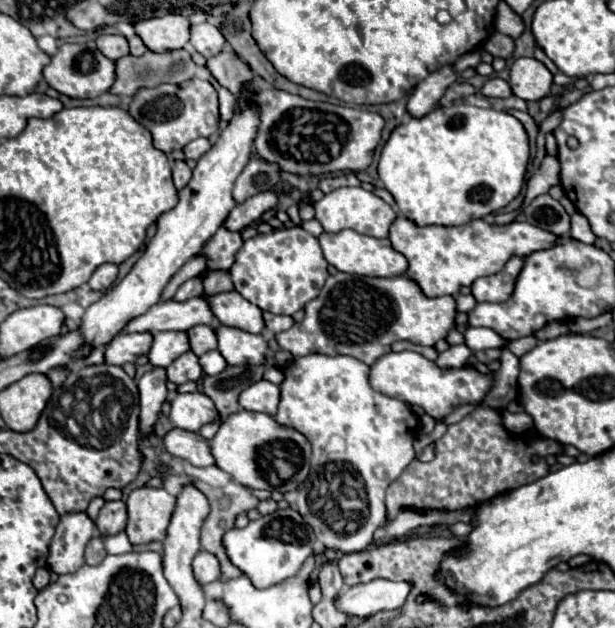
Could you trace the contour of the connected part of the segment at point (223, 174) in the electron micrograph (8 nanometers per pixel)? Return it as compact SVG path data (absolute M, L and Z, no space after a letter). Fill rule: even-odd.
M249 88L237 96L233 120L221 132L211 152L201 156L201 160L197 162L193 170L193 178L183 190L179 190L177 206L165 212L163 216L159 216L157 232L151 238L145 252L141 254L141 258L131 268L131 272L115 288L107 290L99 302L91 304L85 310L83 320L81 320L81 332L87 344L91 346L109 344L119 332L119 328L127 324L127 320L141 316L143 312L151 308L151 304L157 304L169 280L185 266L185 262L189 262L193 256L197 256L203 250L203 246L215 236L217 228L225 222L227 214L235 206L235 200L231 196L233 182L251 158L251 152L253 152L251 144L253 144L253 138L259 126L257 112L253 108L247 108L247 100L253 94L255 90Z

